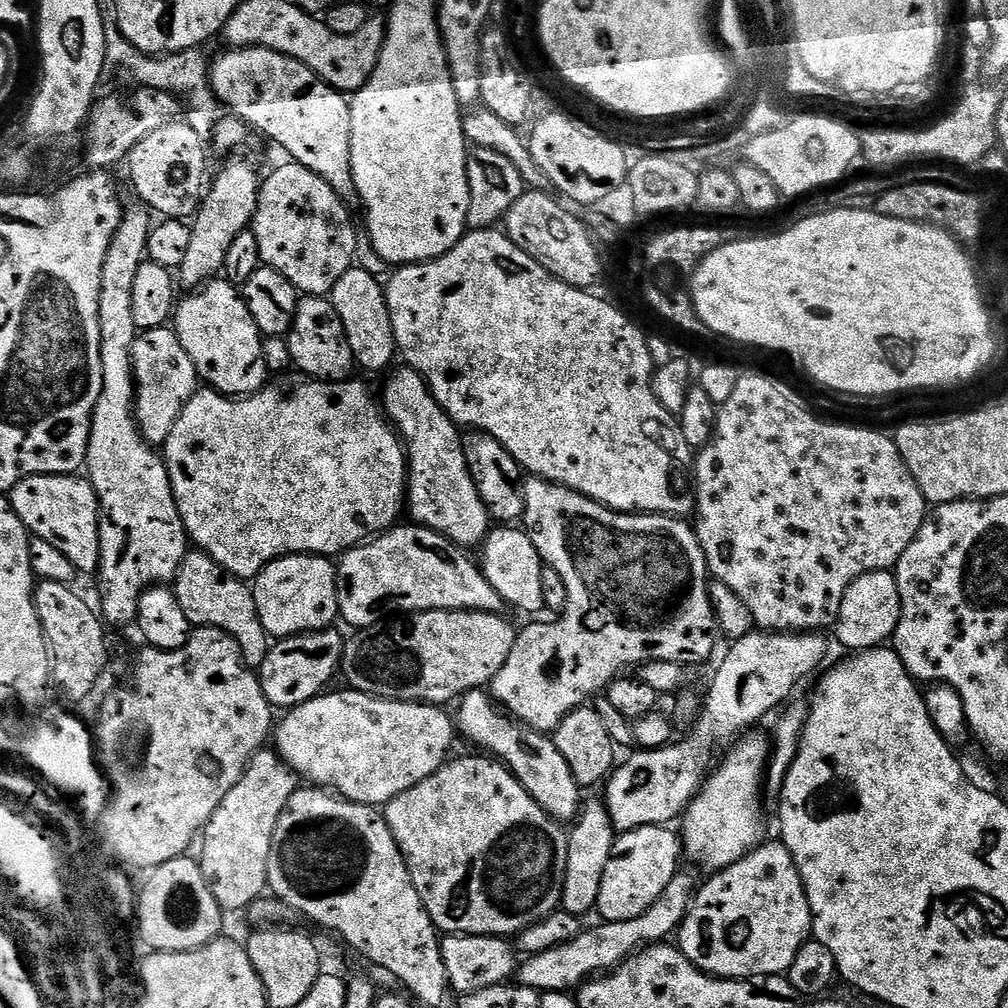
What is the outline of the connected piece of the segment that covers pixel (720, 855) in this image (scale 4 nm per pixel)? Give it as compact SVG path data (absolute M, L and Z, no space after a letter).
M748 730L731 745L733 747L724 756L724 761L717 763L707 775L700 791L689 802L682 813L684 832L682 831L682 852L704 871L704 874L715 874L729 868L743 856L749 856L755 848L760 847L764 836L764 804L760 801L760 788L765 787L766 773L770 759L770 740L759 730Z

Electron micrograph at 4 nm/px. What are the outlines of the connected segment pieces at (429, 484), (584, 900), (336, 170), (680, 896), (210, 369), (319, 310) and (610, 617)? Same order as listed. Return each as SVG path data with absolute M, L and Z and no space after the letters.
M398 368L384 388L382 408L400 433L408 458L407 515L412 515L419 527L434 530L460 548L475 549L488 536L490 517L468 469L461 429L445 414L426 381L414 369Z
M600 798L585 799L581 803L579 815L576 816L568 832L566 878L560 899L560 908L563 911L584 918L588 911L596 908L598 894L602 890L602 874L606 874L606 862L610 862L617 835L617 830L612 827L605 801Z
M234 48L224 50L220 57L211 61L211 83L217 99L237 120L244 121L253 133L261 132L273 140L284 152L289 152L295 163L306 166L318 178L330 182L345 204L352 206L358 197L354 186L354 174L350 166L350 110L351 103L345 93L330 87L318 74L311 72L305 64L278 54L269 48Z
M684 870L677 871L676 877L658 894L654 906L650 906L638 918L630 918L622 922L604 920L593 928L585 927L578 938L570 938L570 942L562 942L554 946L554 950L542 950L542 954L527 957L519 965L518 980L526 988L534 988L537 992L572 992L581 984L607 974L627 960L641 948L649 944L659 944L669 939L668 935L675 933L684 923L692 898L698 888L698 880L687 876Z
M213 278L195 294L188 294L185 300L183 297L174 309L174 331L182 342L182 350L190 354L197 377L207 387L225 396L243 398L254 395L269 383L262 333L254 318L250 318L250 310L237 285Z
M304 296L301 299L292 329L288 331L288 345L293 365L301 368L303 375L318 380L343 380L353 371L352 351L342 330L342 318L334 310L331 299L322 296Z
M528 478L524 482L522 527L534 542L541 561L547 567L558 570L558 574L562 574L562 578L566 582L568 601L564 611L552 618L549 624L528 624L525 628L521 627L517 631L516 645L514 650L510 650L510 658L506 658L506 666L502 666L502 670L498 670L498 674L492 679L490 685L492 699L504 712L511 714L521 724L534 731L552 734L568 714L581 707L585 702L601 695L613 680L621 674L627 673L624 672L627 668L636 670L645 664L656 662L672 662L683 666L704 664L715 654L718 625L708 593L710 583L708 560L704 557L704 551L696 537L696 529L691 523L683 524L680 518L663 514L616 512L605 504L587 500L582 494L565 488L562 484L553 484L551 480Z

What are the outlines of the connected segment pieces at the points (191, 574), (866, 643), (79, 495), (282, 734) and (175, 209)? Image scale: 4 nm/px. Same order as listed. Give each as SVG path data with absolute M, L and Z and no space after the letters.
M190 550L184 555L182 566L176 571L174 591L178 606L182 606L182 614L186 614L192 625L196 628L217 628L234 638L244 655L244 665L247 668L258 670L262 662L266 662L270 637L258 618L258 606L252 597L251 587L245 581L230 575L205 552Z
M891 571L862 574L842 598L840 613L836 616L834 633L853 653L887 645L895 637L900 621L902 602L898 598L898 582Z
M76 474L31 476L12 488L10 503L29 533L62 550L74 562L77 573L95 573L99 569L100 500L88 479Z
M325 691L310 702L287 709L283 713L284 721L275 725L275 751L301 781L331 790L335 795L359 804L383 806L398 794L410 790L410 786L430 778L430 774L437 772L449 759L454 720L444 713L447 711L443 707L401 700L377 700L365 692L332 691Z
M173 122L162 126L162 130L154 130L154 134L146 134L146 138L142 138L142 142L138 142L134 150L130 150L126 161L128 176L132 179L132 188L136 191L135 199L160 218L187 221L195 217L196 209L200 207L202 193L210 180L206 149L208 149L206 143L194 134L194 130L186 122Z

